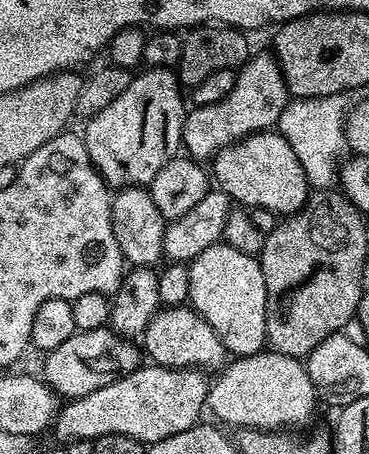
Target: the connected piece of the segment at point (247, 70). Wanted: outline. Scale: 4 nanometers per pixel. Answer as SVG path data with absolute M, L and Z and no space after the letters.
M256 52L236 72L233 91L212 105L195 105L183 118L182 148L190 160L207 163L244 137L274 130L289 100L283 73L270 52Z

